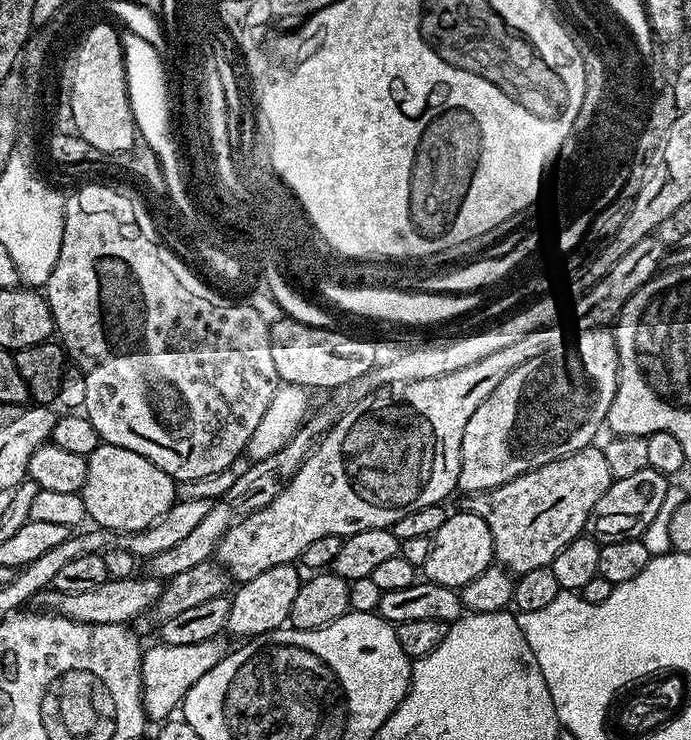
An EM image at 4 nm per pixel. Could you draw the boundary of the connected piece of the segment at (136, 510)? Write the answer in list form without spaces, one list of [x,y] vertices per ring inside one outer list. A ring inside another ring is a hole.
[[[102,442],[86,459],[86,482],[79,494],[88,511],[87,519],[92,520],[95,527],[108,528],[111,532],[137,532],[162,518],[162,514],[166,514],[166,510],[170,510],[170,506],[178,499],[177,481],[167,476],[158,466],[154,466],[154,462],[142,458],[142,454],[134,454],[134,450],[122,450],[122,446]]]

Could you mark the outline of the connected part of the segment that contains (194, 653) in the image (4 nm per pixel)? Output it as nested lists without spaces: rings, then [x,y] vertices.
[[[223,639],[207,640],[190,646],[170,646],[163,642],[156,642],[152,649],[143,653],[140,662],[140,683],[144,697],[144,715],[149,721],[163,722],[173,715],[172,712],[184,703],[184,695],[191,690],[194,682],[202,678],[226,654]]]

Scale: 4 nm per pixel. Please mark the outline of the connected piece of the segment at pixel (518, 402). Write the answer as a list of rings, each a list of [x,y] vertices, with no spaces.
[[[607,327],[577,331],[575,335],[576,341],[573,344],[571,341],[559,358],[530,358],[530,362],[522,362],[522,366],[506,374],[506,378],[498,382],[494,394],[490,394],[490,398],[486,398],[486,402],[482,402],[482,406],[470,414],[462,434],[458,474],[461,493],[489,492],[491,488],[500,488],[530,470],[587,448],[595,441],[592,439],[596,431],[605,427],[620,382],[620,355],[616,349],[615,335]]]

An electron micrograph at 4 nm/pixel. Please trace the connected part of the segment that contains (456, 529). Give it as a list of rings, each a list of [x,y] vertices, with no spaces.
[[[453,511],[431,537],[430,558],[426,558],[422,569],[423,579],[429,584],[459,590],[494,562],[490,526],[477,512]]]

